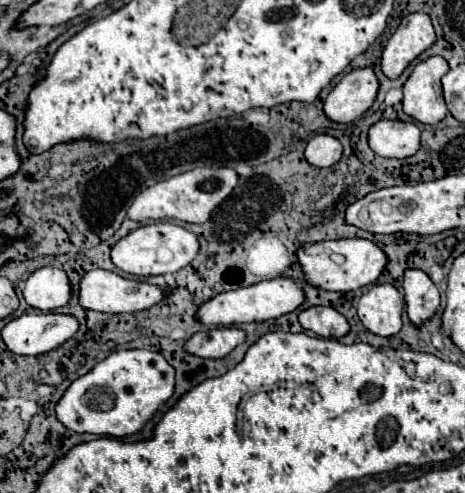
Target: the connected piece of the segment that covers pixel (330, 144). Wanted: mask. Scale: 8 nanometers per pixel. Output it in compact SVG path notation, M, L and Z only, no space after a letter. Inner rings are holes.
M317 134L305 148L305 158L317 168L333 166L341 158L341 142L329 134Z

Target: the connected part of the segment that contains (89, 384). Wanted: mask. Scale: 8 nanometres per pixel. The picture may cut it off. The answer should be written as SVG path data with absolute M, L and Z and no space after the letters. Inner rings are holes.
M151 350L113 352L91 372L77 378L59 400L57 418L73 432L125 438L143 430L175 392L175 368Z

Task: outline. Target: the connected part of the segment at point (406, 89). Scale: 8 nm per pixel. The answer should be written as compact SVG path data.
M431 56L419 62L403 84L403 112L421 124L437 124L445 118L447 106L443 98L441 78L449 70L443 56Z

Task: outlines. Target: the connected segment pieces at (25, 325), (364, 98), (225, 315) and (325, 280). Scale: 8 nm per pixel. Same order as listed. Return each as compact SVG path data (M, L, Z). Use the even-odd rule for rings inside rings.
M23 314L13 318L1 330L5 346L19 356L39 356L69 340L79 324L67 314Z
M371 66L353 68L347 72L339 84L325 98L323 112L333 122L353 122L363 112L367 112L377 96L379 80Z
M273 278L273 280L263 280L247 288L217 294L215 298L205 302L197 310L197 318L203 324L217 324L217 326L231 326L231 324L243 324L243 322L265 322L265 320L275 320L283 314L291 314L303 302L305 302L305 292L295 280Z
M363 238L325 240L315 244L305 244L299 248L297 256L309 284L323 290L337 290L337 292L351 292L377 282L389 262L385 252L375 242L363 240Z

